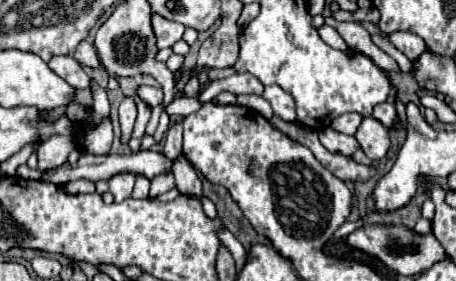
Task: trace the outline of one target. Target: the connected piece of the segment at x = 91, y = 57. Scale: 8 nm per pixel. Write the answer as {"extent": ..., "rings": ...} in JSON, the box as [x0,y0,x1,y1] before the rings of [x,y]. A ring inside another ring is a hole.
{"extent":[74,41,100,67],"rings":[[[82,41],[76,51],[74,51],[74,59],[80,61],[82,65],[88,65],[88,67],[98,67],[100,61],[98,61],[98,53],[94,49],[94,45],[90,45],[88,41]]]}

